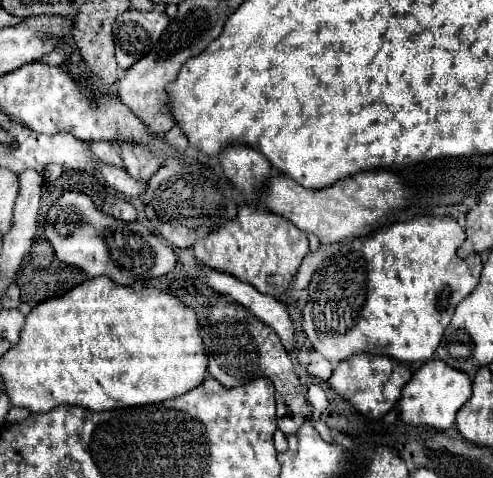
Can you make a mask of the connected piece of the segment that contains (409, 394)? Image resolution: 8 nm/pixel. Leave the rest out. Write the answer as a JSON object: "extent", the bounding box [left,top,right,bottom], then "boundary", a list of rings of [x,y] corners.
{"extent":[398,360,472,430],"boundary":[[[430,360],[422,364],[412,380],[404,386],[402,398],[398,402],[398,414],[404,424],[426,426],[434,430],[448,430],[456,422],[456,412],[464,406],[464,402],[472,394],[472,380],[468,374],[460,374],[446,366],[440,360]]]}

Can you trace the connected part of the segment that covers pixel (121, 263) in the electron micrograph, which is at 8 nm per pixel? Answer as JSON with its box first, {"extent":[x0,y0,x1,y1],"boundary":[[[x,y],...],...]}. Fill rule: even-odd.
{"extent":[44,192,176,288],"boundary":[[[64,192],[56,200],[46,214],[44,236],[60,262],[76,266],[88,276],[108,276],[116,284],[130,288],[142,288],[148,280],[160,278],[176,266],[174,250],[162,244],[148,228],[140,222],[120,222],[100,212],[94,202],[80,192]],[[74,212],[80,216],[80,224],[74,224]]]}

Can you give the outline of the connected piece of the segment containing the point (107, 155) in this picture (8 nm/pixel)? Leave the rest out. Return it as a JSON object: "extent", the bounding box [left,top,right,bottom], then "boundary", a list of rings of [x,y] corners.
{"extent":[90,140,122,166],"boundary":[[[94,140],[90,142],[90,150],[96,154],[98,160],[102,160],[104,164],[114,164],[114,166],[122,166],[122,158],[118,154],[118,146],[114,142],[104,142],[104,140]]]}

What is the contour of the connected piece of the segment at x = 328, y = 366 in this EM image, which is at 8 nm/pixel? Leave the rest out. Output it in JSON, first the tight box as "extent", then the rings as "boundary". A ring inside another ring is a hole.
{"extent":[307,359,333,381],"boundary":[[[325,359],[318,363],[310,364],[307,367],[308,373],[315,379],[319,379],[321,381],[328,381],[333,370],[333,365]]]}

